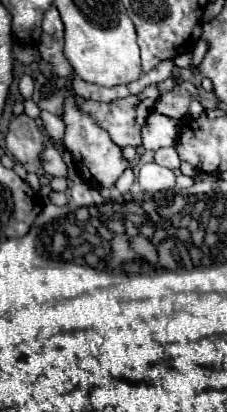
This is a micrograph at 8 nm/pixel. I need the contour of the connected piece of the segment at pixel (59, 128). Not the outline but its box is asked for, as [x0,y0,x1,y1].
[40,110,65,145]

